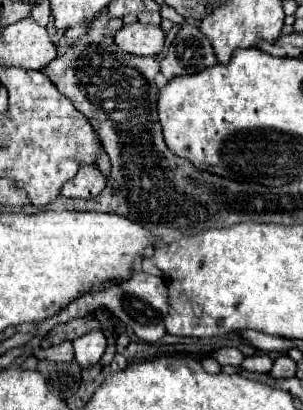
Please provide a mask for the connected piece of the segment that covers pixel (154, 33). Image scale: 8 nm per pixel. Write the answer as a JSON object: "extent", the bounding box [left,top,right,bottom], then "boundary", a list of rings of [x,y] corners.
{"extent":[115,22,165,56],"boundary":[[[139,22],[123,26],[115,34],[115,44],[135,56],[157,56],[163,50],[165,32],[161,26],[143,26]]]}

